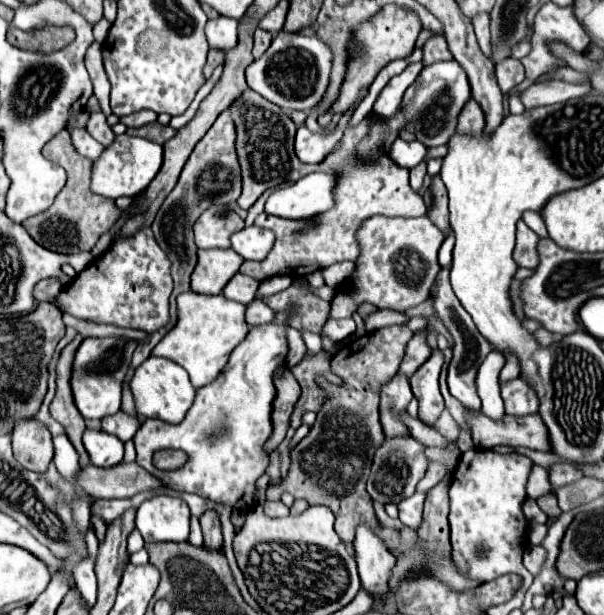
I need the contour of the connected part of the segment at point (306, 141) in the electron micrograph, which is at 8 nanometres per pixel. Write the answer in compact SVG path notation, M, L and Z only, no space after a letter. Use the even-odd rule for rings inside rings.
M365 87L360 91L356 103L340 118L336 132L332 132L332 134L320 134L320 132L308 130L306 126L298 128L298 132L296 132L296 144L294 146L296 146L296 156L302 162L318 164L318 162L322 162L332 152L332 148L336 146L336 142L340 140L340 136L343 136L344 128L346 128L346 124L348 124L356 106L368 94L368 88Z

